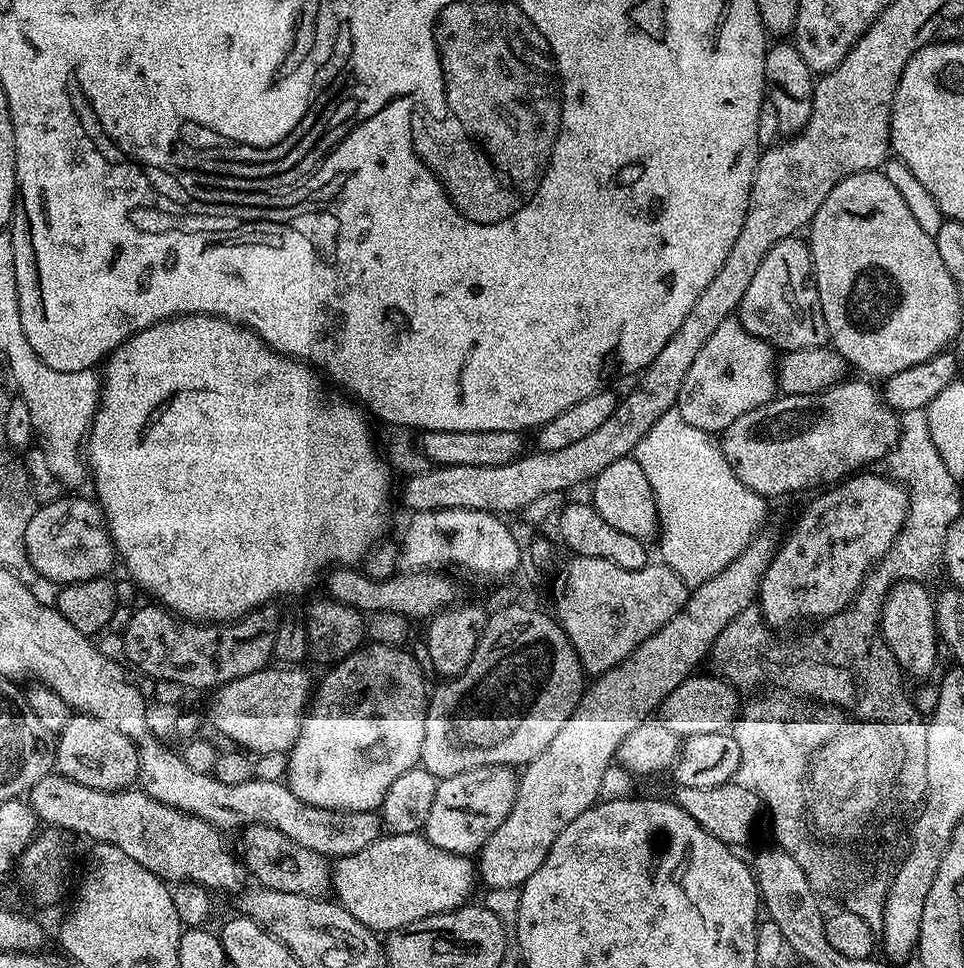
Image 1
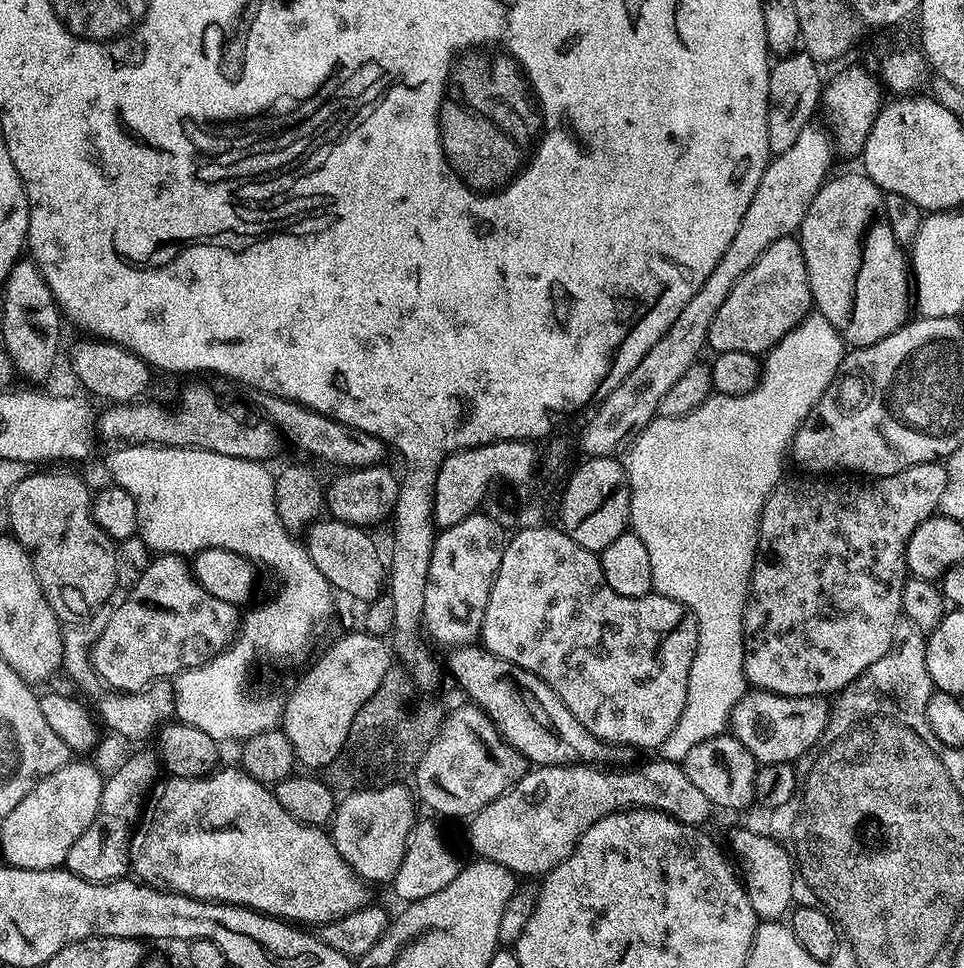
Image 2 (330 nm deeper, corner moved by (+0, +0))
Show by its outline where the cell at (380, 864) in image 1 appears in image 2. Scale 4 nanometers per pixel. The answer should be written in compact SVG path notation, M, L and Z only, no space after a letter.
M239 766L233 768L221 767L219 770L203 777L193 778L191 776L178 776L168 778L164 785L159 785L158 791L145 803L142 815L138 821L138 827L134 832L134 852L144 863L144 872L153 881L159 882L165 889L180 892L183 896L193 896L196 900L207 900L209 902L223 902L225 904L235 904L242 908L251 908L257 912L262 912L266 916L283 918L288 922L295 922L300 926L323 926L331 924L338 916L345 916L351 912L365 907L369 903L368 892L365 881L361 880L352 871L352 865L347 864L338 854L334 846L331 835L323 827L311 824L302 824L295 820L286 809L280 805L275 791L269 785L260 784L253 776L247 776L244 769Z

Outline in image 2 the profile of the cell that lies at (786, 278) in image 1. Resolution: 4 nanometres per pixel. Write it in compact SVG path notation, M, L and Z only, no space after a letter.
M787 236L771 244L758 262L738 278L726 302L722 302L718 314L714 314L714 322L710 322L707 347L713 348L716 354L748 352L759 357L771 352L773 346L798 327L813 308L802 246L799 239Z

